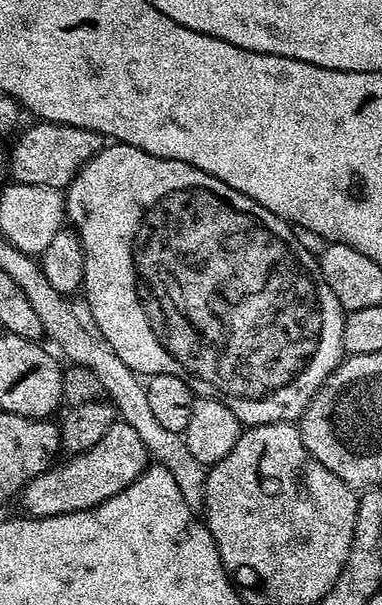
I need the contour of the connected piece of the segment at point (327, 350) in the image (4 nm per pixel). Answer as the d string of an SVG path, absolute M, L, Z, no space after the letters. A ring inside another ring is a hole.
M108 143L88 164L84 164L75 181L65 189L67 201L66 219L70 227L78 232L85 254L85 278L82 291L87 292L87 304L98 335L107 341L117 358L140 374L156 376L173 374L191 387L196 397L208 396L219 400L233 414L237 414L240 425L272 424L273 422L295 422L309 406L313 394L339 367L345 353L341 342L343 329L343 307L337 302L337 294L329 290L329 282L319 269L316 256L309 254L301 242L297 242L295 228L277 214L265 210L253 198L225 186L217 178L197 170L193 165L180 160L162 160L133 144Z

